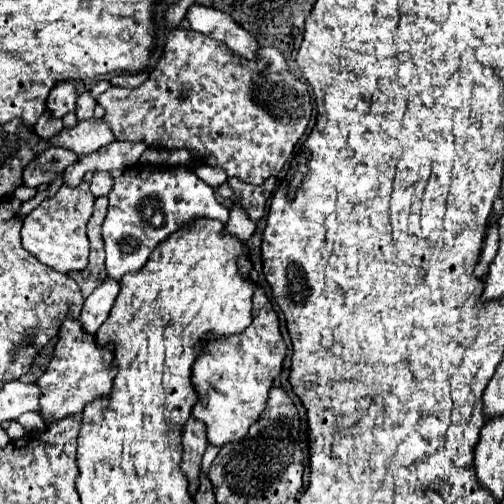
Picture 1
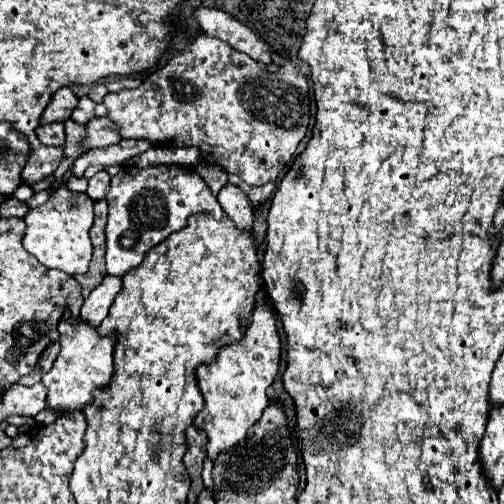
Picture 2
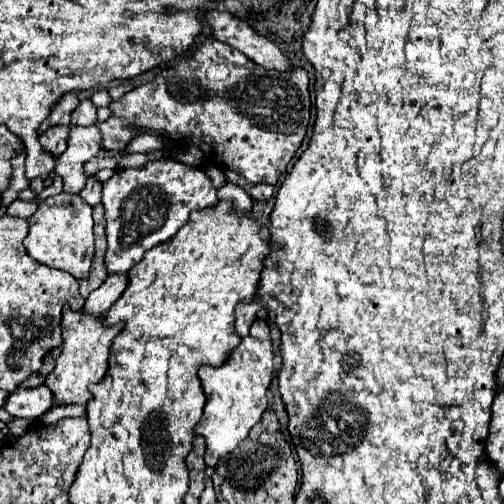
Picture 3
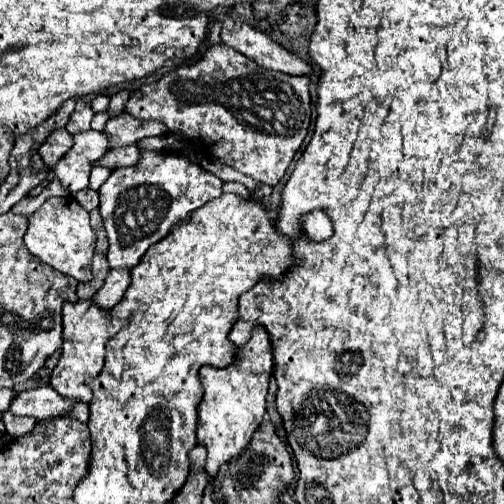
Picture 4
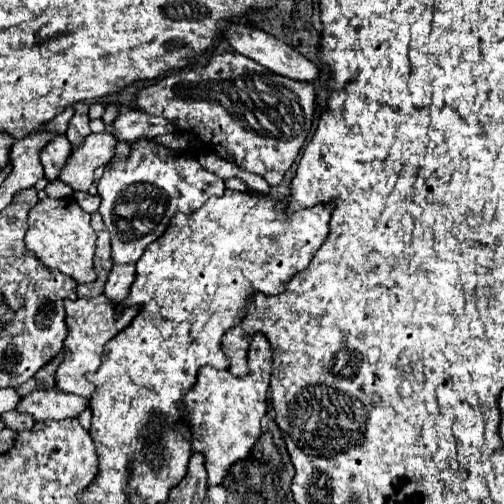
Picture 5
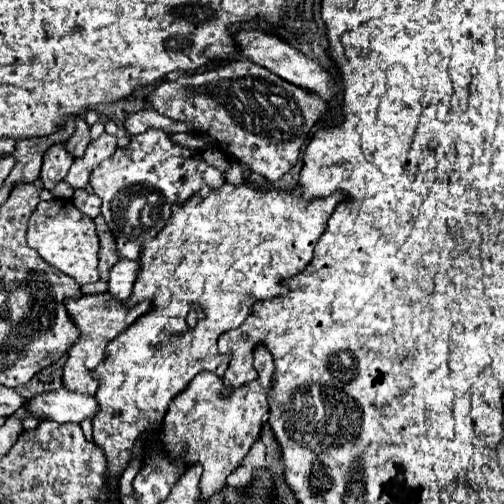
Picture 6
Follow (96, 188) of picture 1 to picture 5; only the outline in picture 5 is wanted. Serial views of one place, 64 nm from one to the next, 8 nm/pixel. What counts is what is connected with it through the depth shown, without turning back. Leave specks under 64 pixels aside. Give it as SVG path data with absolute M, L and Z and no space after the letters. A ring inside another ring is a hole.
M74 192L74 200L78 202L78 206L84 210L84 212L88 212L88 214L92 214L92 212L96 212L98 210L98 206L100 206L100 196L98 194L88 194L88 192Z

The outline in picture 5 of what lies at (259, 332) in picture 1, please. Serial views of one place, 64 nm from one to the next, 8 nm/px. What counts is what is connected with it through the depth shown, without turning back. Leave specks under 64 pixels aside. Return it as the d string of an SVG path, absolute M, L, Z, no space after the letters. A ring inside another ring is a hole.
M256 334L248 350L250 374L234 378L230 372L212 372L208 366L200 368L198 380L180 406L184 408L184 420L192 432L192 452L204 454L204 466L208 472L208 486L222 484L232 464L248 458L252 446L260 438L260 420L268 410L268 384L272 374L272 350L264 336Z

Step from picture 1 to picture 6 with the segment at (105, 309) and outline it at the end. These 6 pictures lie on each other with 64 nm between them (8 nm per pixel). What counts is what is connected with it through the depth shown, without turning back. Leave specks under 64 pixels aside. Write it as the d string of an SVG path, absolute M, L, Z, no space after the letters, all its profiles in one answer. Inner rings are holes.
M120 258L116 266L112 266L110 270L110 280L108 280L108 292L116 298L116 300L128 300L130 292L132 292L132 286L136 282L136 276L138 276L138 270L140 270L140 264L138 262L132 262L132 260L124 260Z

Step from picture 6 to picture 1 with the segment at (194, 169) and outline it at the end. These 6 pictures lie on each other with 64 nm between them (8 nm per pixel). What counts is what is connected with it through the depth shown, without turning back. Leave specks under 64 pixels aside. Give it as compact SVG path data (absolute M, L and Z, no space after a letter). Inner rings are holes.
M134 164L114 178L108 200L110 206L102 236L106 246L106 270L114 280L120 280L126 272L138 272L162 240L186 224L192 224L192 220L214 218L228 222L228 210L216 200L214 190L184 166Z

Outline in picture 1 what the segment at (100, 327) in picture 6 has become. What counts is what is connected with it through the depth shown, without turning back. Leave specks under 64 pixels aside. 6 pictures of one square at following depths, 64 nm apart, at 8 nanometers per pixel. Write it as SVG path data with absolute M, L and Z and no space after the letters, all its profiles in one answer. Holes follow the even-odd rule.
M66 316L60 334L58 344L54 348L54 356L46 368L46 372L38 378L38 386L42 390L40 398L40 414L46 424L62 420L66 416L72 416L76 412L82 412L86 404L94 402L96 398L108 396L112 388L116 372L112 370L112 344L98 346L96 338L88 332L84 332L80 320Z

